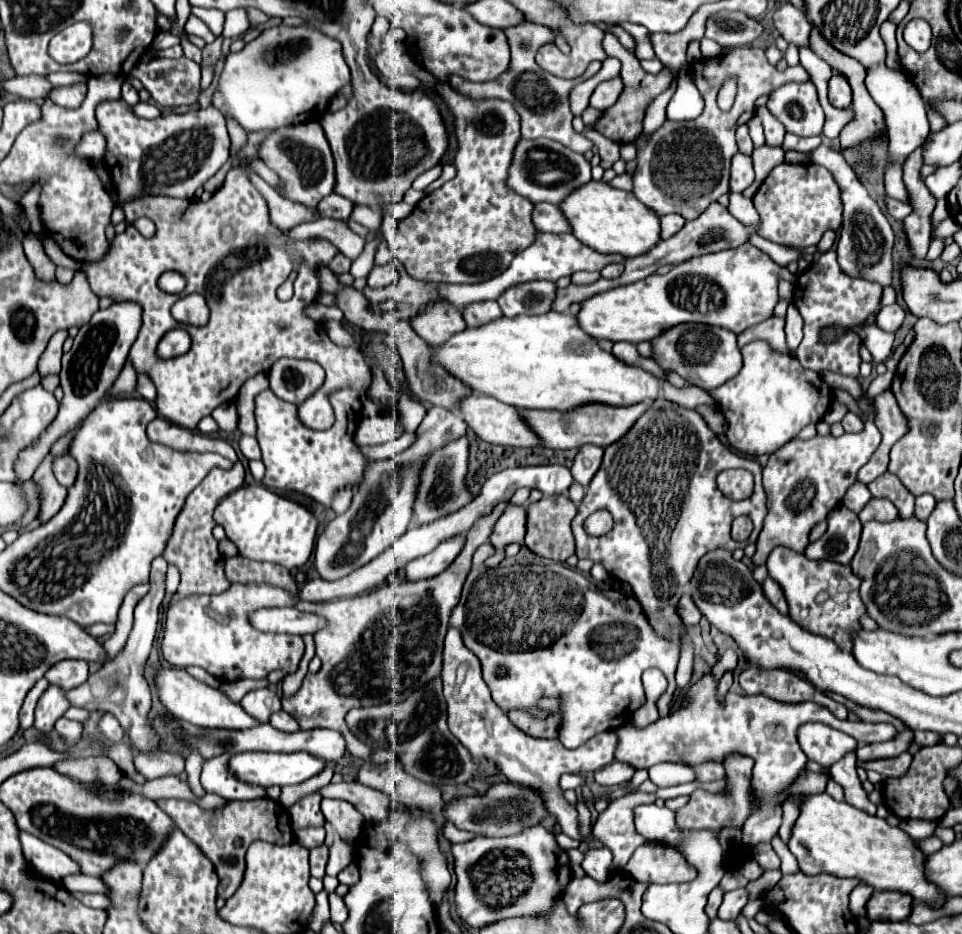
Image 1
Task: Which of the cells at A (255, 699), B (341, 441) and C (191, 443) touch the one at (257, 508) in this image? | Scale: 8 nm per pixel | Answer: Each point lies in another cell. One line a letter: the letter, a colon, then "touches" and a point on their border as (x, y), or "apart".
A: apart
B: touches (268, 487)
C: apart

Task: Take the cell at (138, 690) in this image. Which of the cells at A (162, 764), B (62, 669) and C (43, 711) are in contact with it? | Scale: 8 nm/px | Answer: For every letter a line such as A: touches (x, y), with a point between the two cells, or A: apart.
A: touches (146, 754)
B: touches (78, 685)
C: touches (66, 699)

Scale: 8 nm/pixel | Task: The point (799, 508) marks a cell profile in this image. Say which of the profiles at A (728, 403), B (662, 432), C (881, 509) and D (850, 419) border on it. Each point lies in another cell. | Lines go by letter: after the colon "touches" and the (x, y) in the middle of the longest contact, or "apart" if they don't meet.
A: touches (782, 445)
B: touches (766, 504)
C: apart
D: touches (856, 431)

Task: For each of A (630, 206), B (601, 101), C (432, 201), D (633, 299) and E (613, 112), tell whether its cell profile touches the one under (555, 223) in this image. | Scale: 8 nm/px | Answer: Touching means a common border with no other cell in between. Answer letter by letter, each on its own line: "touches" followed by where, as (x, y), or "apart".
A: touches (564, 218)
B: apart
C: touches (531, 218)
D: apart
E: apart

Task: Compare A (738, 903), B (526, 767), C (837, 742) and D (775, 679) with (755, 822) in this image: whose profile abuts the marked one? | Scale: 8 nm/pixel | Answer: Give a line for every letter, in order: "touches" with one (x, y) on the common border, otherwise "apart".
A: apart
B: touches (616, 745)
C: touches (827, 725)
D: touches (797, 702)

